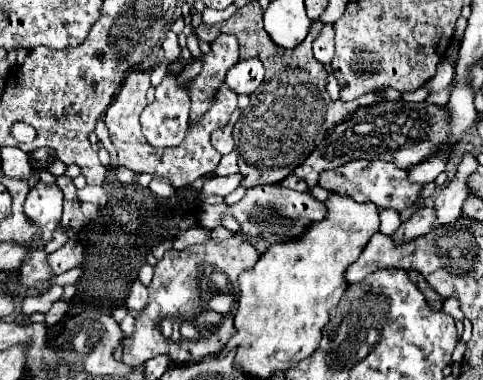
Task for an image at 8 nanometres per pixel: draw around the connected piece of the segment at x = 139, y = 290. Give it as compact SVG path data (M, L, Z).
M136 280L132 284L130 296L126 298L126 306L132 308L134 312L140 312L146 306L146 302L148 302L148 290L146 290L146 286L140 280Z

